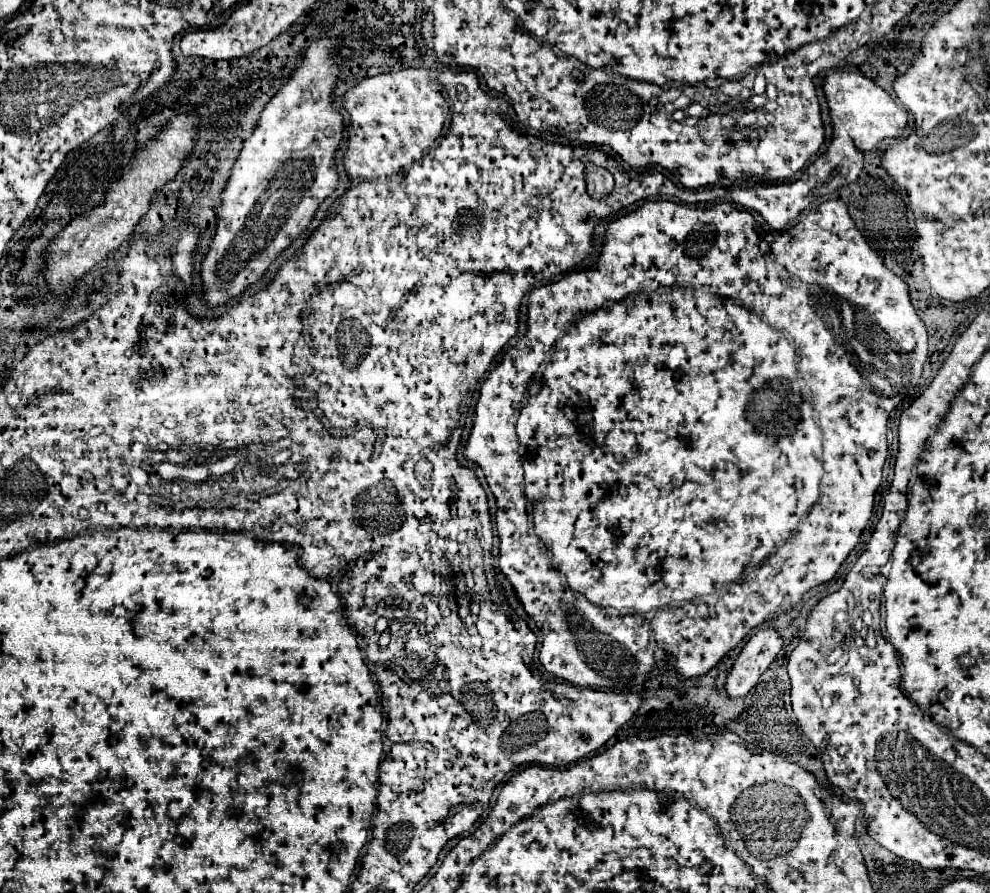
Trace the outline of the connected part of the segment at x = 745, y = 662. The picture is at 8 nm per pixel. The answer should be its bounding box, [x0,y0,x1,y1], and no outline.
[726,629,782,697]

